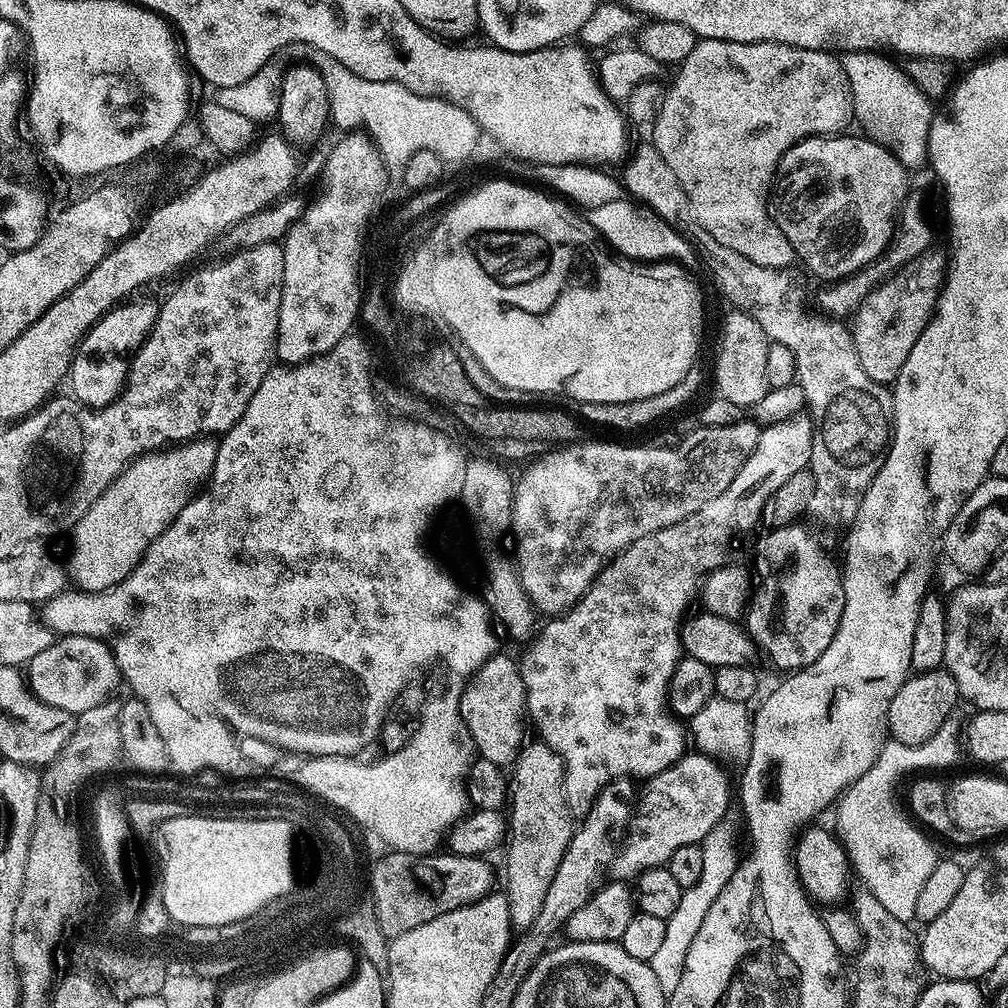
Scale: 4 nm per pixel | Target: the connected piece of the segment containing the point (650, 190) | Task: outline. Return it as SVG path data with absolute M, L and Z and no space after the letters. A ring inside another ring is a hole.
M644 142L644 145L633 154L632 161L624 168L622 183L623 191L633 201L642 202L643 207L662 217L672 228L680 232L682 238L692 244L703 267L706 266L712 271L712 276L726 299L737 300L740 303L737 305L751 314L758 322L758 326L762 326L771 343L786 346L790 354L794 354L795 383L800 384L805 391L807 407L810 409L816 431L812 441L810 461L810 471L816 483L811 511L817 512L824 520L837 520L838 523L844 524L843 526L851 525L855 521L860 498L866 494L870 482L874 482L878 470L884 464L888 445L892 443L894 423L891 391L885 385L872 381L859 364L853 333L847 327L844 329L840 325L843 323L837 319L819 318L820 320L812 321L808 317L808 312L804 309L804 288L800 285L799 278L795 276L795 271L758 266L758 262L750 262L750 258L742 258L742 254L730 250L730 246L722 246L722 242L718 242L718 238L714 238L710 230L700 225L692 209L690 198L686 198L686 190L682 190L678 178L674 178L674 170L666 166L666 158L662 158L662 154L658 154L658 150L652 147L651 143Z

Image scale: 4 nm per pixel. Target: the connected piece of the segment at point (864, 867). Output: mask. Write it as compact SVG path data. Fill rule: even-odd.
M956 714L948 716L938 731L921 744L903 744L889 739L874 766L855 780L838 801L839 831L855 873L857 870L863 887L869 888L894 918L905 922L916 920L918 894L926 878L930 878L930 870L934 870L938 853L932 849L929 837L907 815L892 813L892 795L900 776L907 772L916 772L919 768L948 768L962 756L962 720L958 717Z

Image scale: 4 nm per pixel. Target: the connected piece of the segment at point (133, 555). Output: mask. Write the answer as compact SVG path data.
M201 438L196 441L187 443L184 447L177 450L164 450L159 454L149 454L141 457L139 460L130 464L128 468L125 469L124 475L118 477L118 479L107 488L103 495L98 498L98 502L94 504L91 510L77 522L76 527L72 529L70 533L70 539L72 539L72 568L70 564L70 576L73 581L76 580L81 589L85 592L101 592L107 588L113 588L115 584L121 584L123 580L130 575L135 568L140 564L140 559L148 552L150 545L156 541L157 538L162 535L162 533L169 528L169 526L176 521L176 515L180 513L185 506L188 504L189 500L193 496L197 495L207 485L212 471L214 470L214 462L216 461L216 449L218 447L217 441L212 438Z

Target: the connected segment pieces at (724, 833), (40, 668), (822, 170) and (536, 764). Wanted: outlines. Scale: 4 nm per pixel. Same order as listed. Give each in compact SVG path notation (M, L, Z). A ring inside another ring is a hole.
M726 826L710 830L706 838L700 844L702 850L702 876L694 886L683 889L680 901L666 920L666 942L654 953L650 961L654 970L654 978L658 978L658 986L662 986L665 994L678 990L678 982L682 982L682 974L686 966L686 956L690 954L690 946L694 938L698 938L698 930L702 930L702 922L706 922L706 914L710 914L710 906L714 906L714 900L718 894L730 882L730 878L738 867L736 850L732 846L732 836Z
M53 643L52 647L42 650L26 665L26 681L33 695L43 704L54 706L58 710L66 710L79 714L91 710L102 701L109 699L121 683L122 677L116 660L108 660L106 666L77 666L74 663L74 646Z
M837 134L834 136L811 136L802 142L798 142L778 162L776 167L776 178L770 193L770 211L772 221L786 234L790 246L796 252L797 261L805 264L816 276L821 276L824 282L835 282L844 279L845 276L853 276L855 272L865 268L866 265L874 263L886 249L888 243L892 241L892 234L898 227L898 217L904 202L904 197L909 195L908 176L909 169L905 168L904 163L896 156L891 147L883 146L876 140L867 140L864 136L848 136L849 134Z
M533 740L533 744L531 741L521 748L510 772L512 816L510 812L506 820L508 857L504 860L503 891L516 926L527 926L538 918L542 902L546 902L550 882L554 882L554 874L558 874L562 854L566 854L574 831L574 817L566 802L562 758L543 740Z

